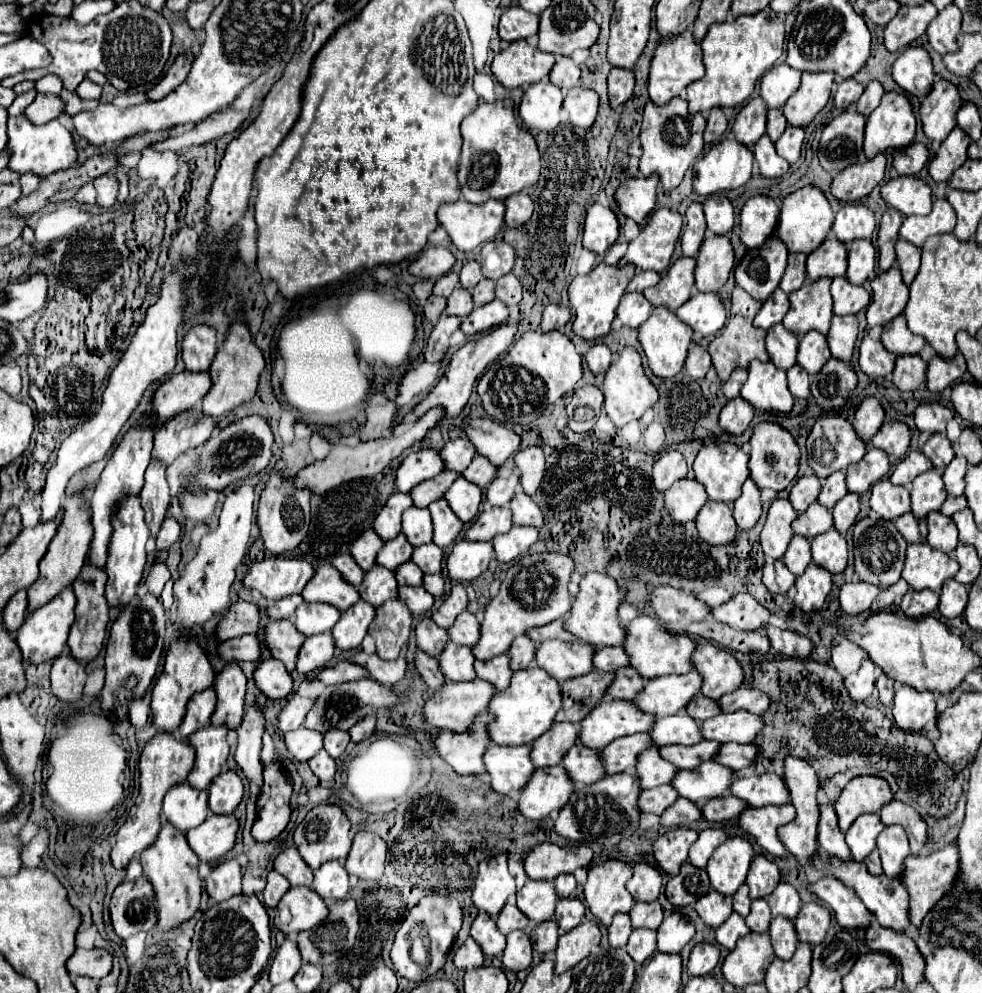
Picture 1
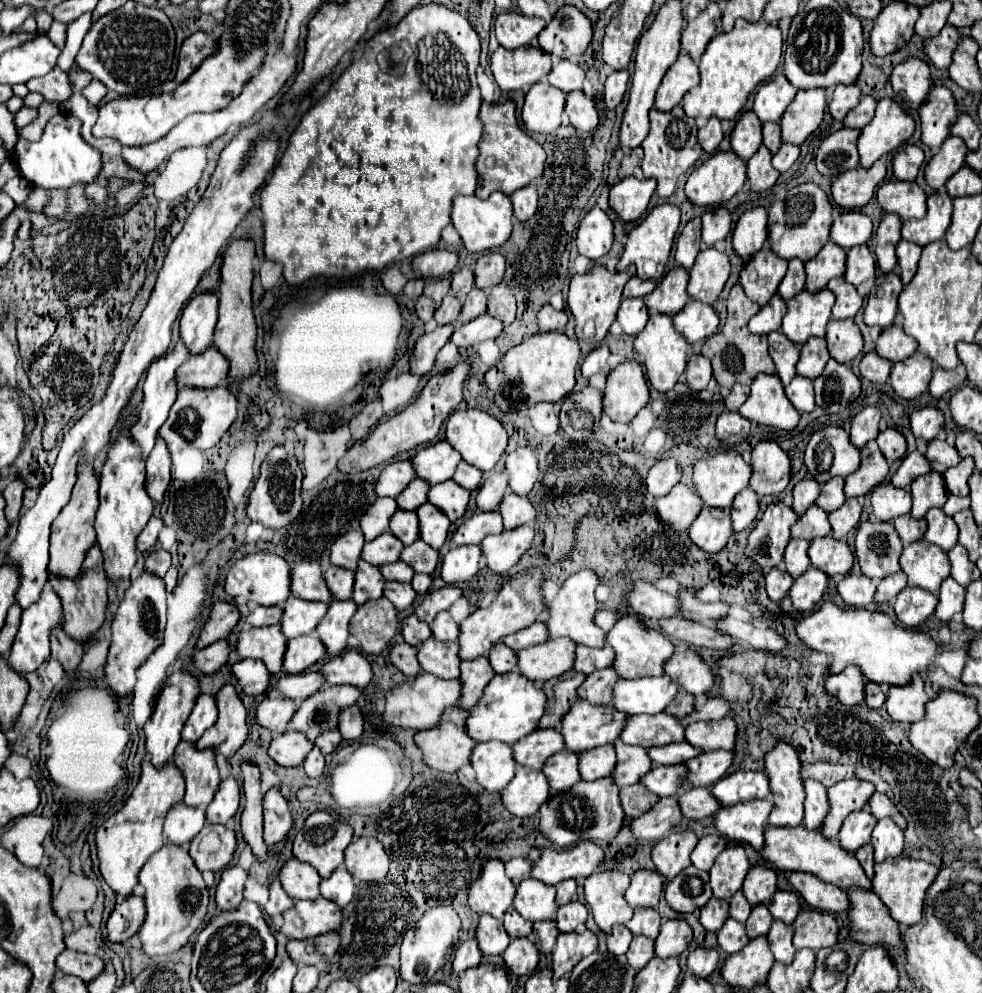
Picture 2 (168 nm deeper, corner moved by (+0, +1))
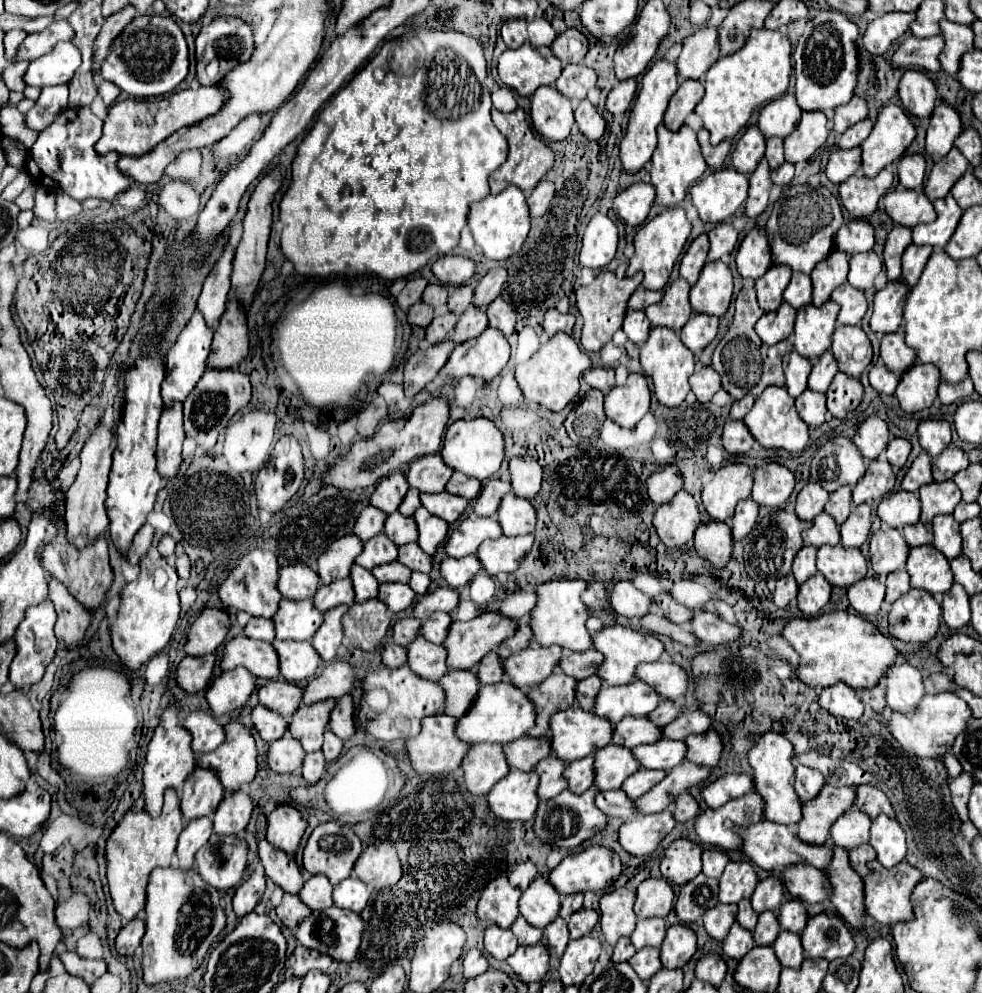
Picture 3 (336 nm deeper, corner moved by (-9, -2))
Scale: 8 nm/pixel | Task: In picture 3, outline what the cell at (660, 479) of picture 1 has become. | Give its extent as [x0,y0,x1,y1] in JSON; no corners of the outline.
[647,465,683,505]

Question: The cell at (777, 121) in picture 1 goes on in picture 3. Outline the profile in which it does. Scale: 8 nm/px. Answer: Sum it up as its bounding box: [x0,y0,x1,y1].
[765,137,785,169]

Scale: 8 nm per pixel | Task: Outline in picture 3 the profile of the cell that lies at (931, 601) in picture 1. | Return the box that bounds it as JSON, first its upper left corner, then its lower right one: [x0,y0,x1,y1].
[887,589,941,643]

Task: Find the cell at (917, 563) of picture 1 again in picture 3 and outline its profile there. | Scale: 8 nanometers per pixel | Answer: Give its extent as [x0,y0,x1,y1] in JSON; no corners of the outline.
[907,545,953,597]

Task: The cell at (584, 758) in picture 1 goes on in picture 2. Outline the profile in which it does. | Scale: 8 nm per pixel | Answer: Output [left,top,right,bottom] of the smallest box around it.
[542,748,582,794]

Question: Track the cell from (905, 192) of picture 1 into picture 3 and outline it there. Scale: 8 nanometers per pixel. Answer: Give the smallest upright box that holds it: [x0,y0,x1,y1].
[883,189,935,229]

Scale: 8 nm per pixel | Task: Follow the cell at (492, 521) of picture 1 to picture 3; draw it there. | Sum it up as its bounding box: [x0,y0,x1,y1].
[445,517,501,559]

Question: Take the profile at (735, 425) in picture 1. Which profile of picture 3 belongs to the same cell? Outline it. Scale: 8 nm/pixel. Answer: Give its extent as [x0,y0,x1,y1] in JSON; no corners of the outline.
[723,421,755,455]

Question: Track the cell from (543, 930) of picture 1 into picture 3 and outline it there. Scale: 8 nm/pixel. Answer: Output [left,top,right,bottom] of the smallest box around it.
[543,917,569,957]

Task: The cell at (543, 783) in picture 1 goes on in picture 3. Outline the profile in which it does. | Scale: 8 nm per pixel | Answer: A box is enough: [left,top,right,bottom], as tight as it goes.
[487,769,537,821]

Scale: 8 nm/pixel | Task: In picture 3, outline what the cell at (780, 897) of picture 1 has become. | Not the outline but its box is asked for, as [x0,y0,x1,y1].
[777,899,809,933]

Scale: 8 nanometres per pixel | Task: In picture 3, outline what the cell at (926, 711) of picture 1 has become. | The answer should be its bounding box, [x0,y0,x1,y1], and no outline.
[885,663,925,713]

